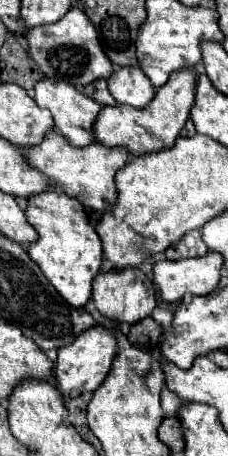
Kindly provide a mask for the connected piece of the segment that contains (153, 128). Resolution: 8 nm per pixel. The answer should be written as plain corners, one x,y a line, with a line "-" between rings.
195,69
173,71
173,75
169,77
169,83
157,89
153,101
147,107
143,109
135,109
131,105
103,107
93,127
95,141
105,147
125,147
131,153
153,153
153,151
173,147
195,103
195,85
197,85

